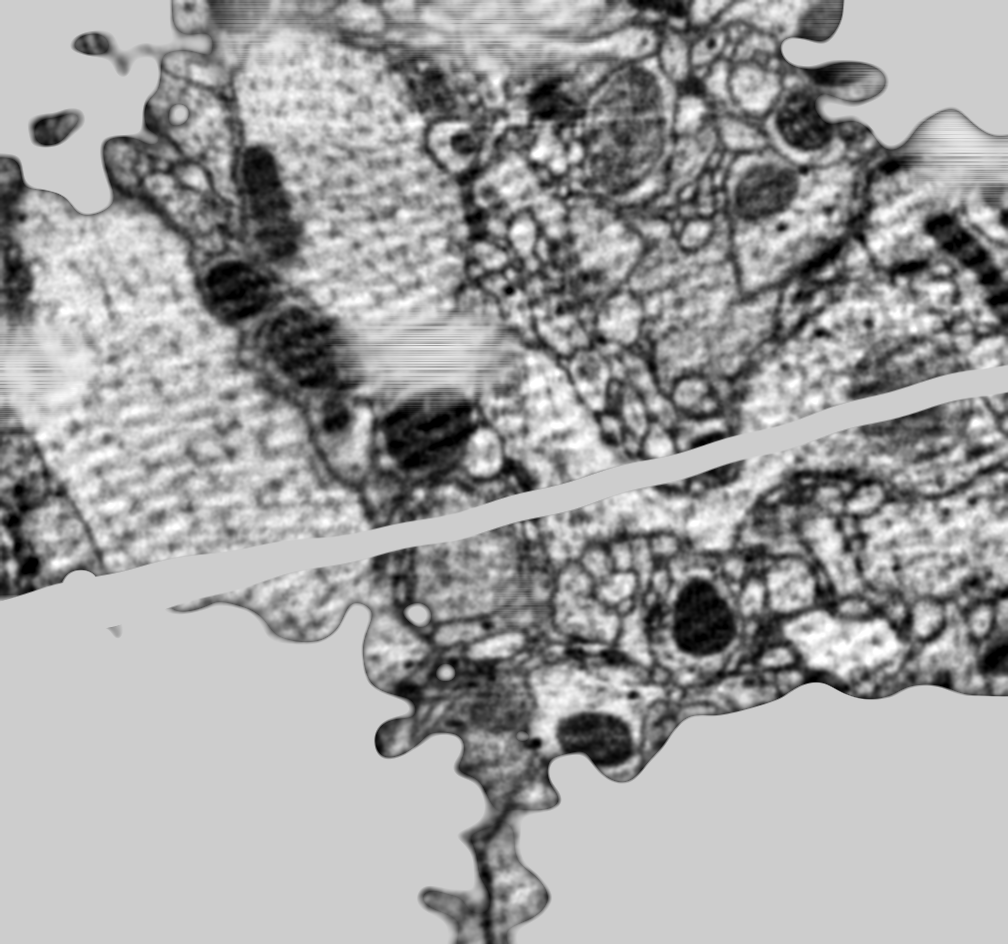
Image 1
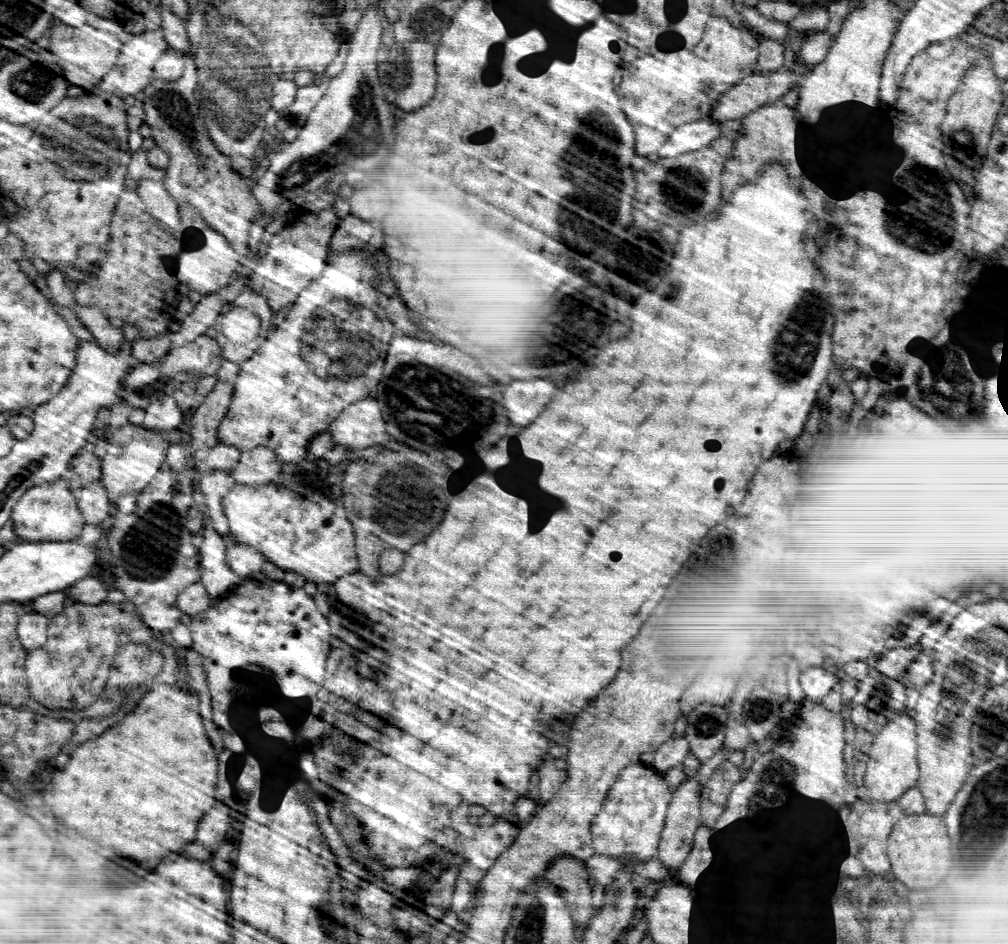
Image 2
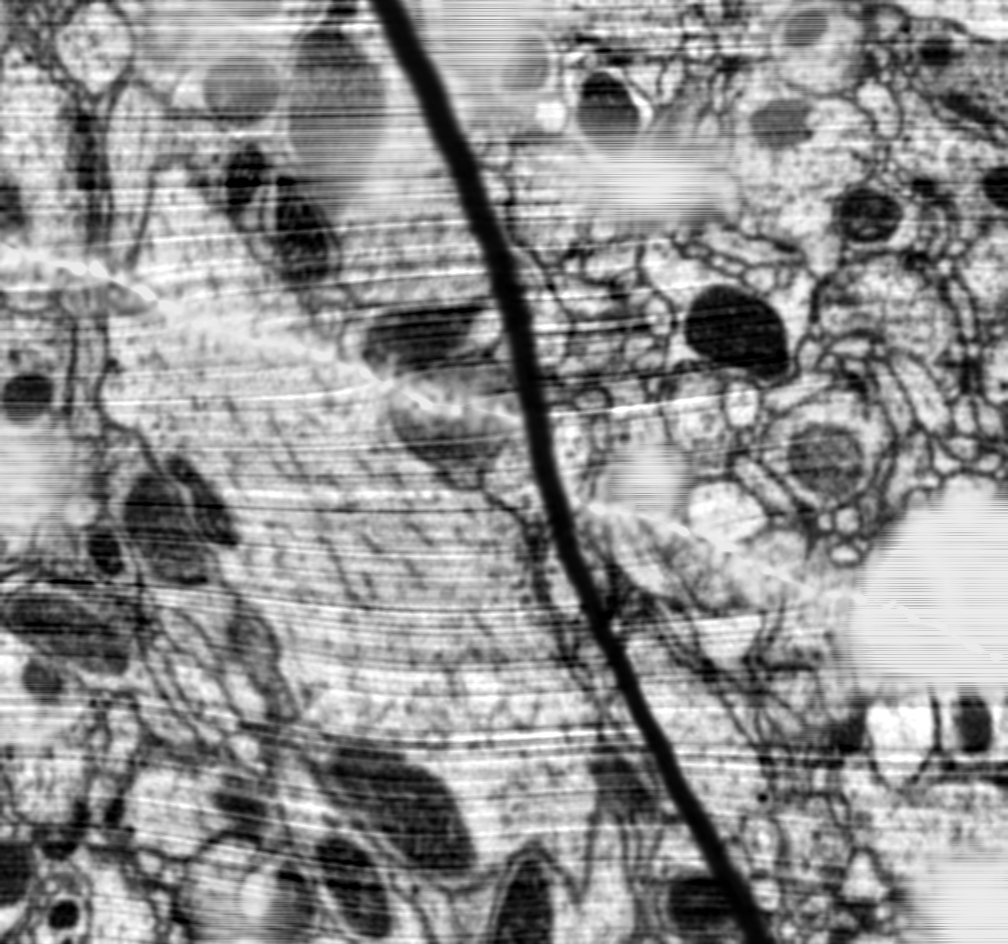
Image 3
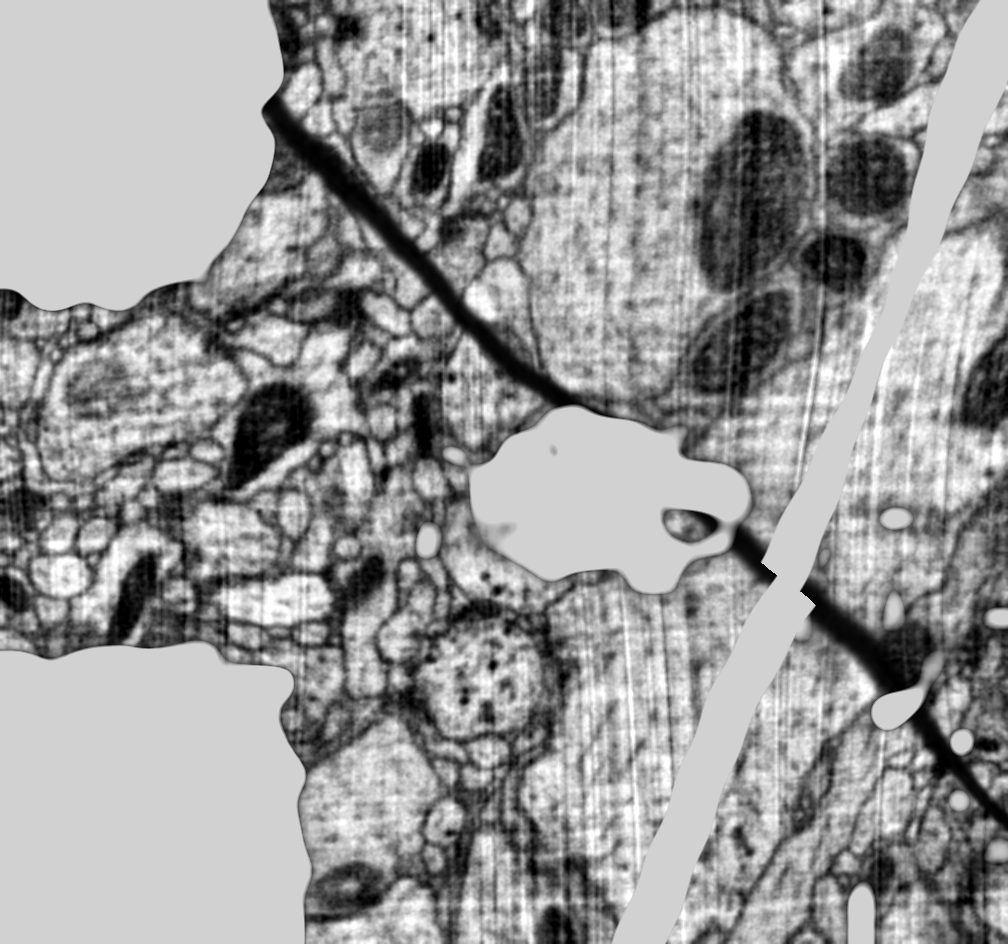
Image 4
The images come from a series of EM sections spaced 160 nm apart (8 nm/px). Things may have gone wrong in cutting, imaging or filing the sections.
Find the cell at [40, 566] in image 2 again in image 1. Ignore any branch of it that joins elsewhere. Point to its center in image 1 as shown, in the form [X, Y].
[862, 654]

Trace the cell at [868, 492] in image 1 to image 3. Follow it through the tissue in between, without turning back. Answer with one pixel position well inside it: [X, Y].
[807, 383]

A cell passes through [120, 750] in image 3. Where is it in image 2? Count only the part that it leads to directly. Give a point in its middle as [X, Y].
[677, 839]

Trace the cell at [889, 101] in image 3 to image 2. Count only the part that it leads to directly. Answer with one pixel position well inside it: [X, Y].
[30, 85]

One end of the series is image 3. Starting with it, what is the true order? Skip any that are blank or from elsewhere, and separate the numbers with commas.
3, 4, 2, 1

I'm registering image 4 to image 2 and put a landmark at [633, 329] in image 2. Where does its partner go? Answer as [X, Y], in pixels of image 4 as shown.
[805, 350]

